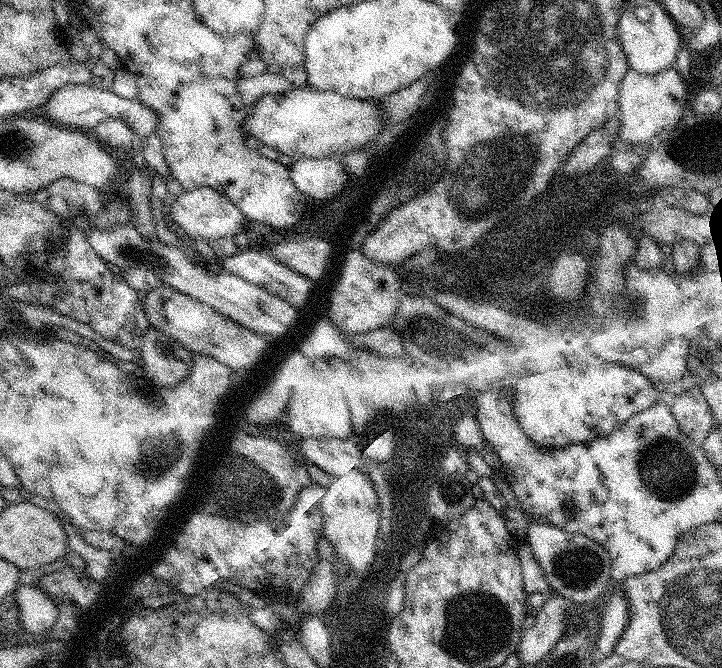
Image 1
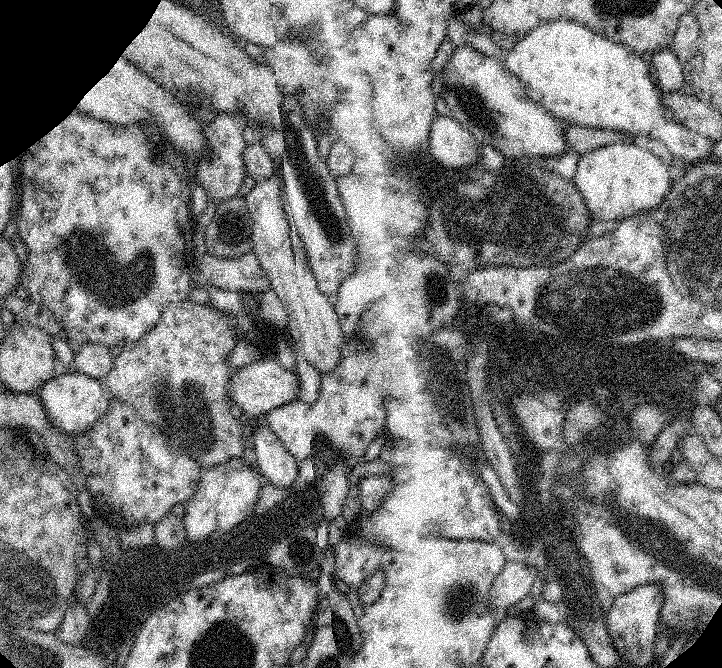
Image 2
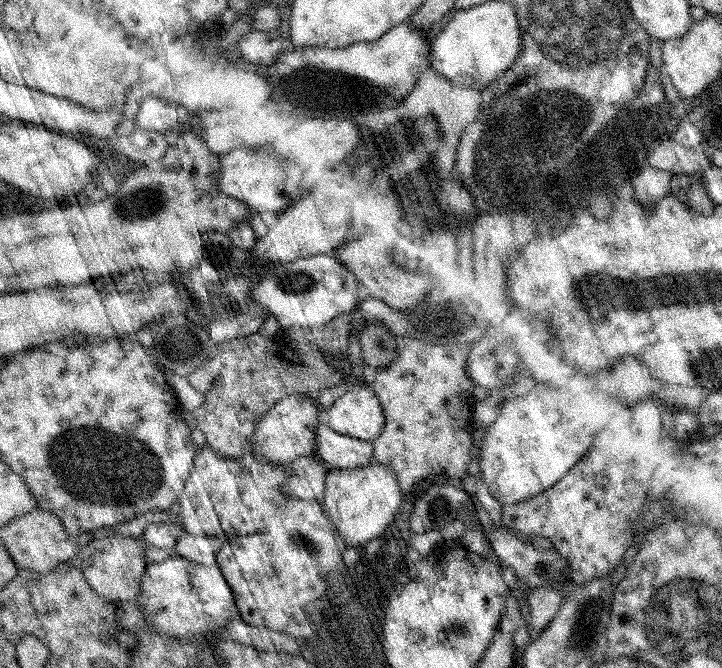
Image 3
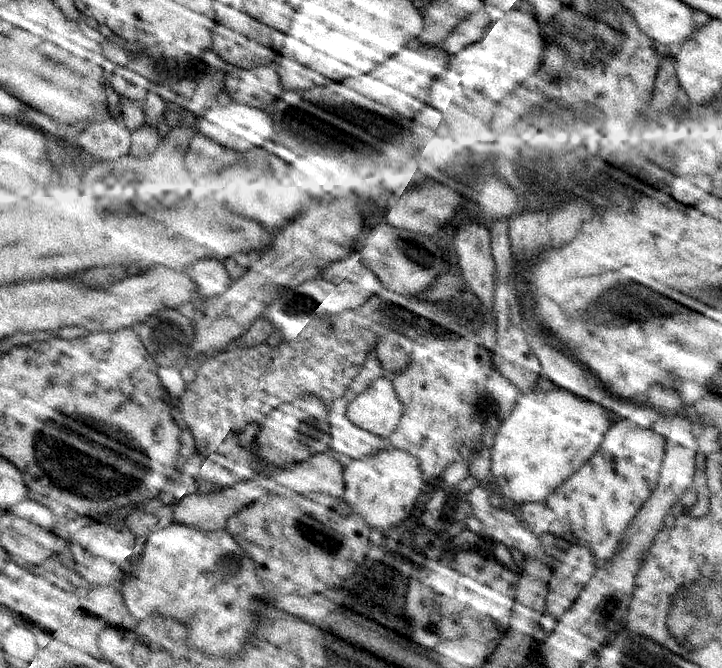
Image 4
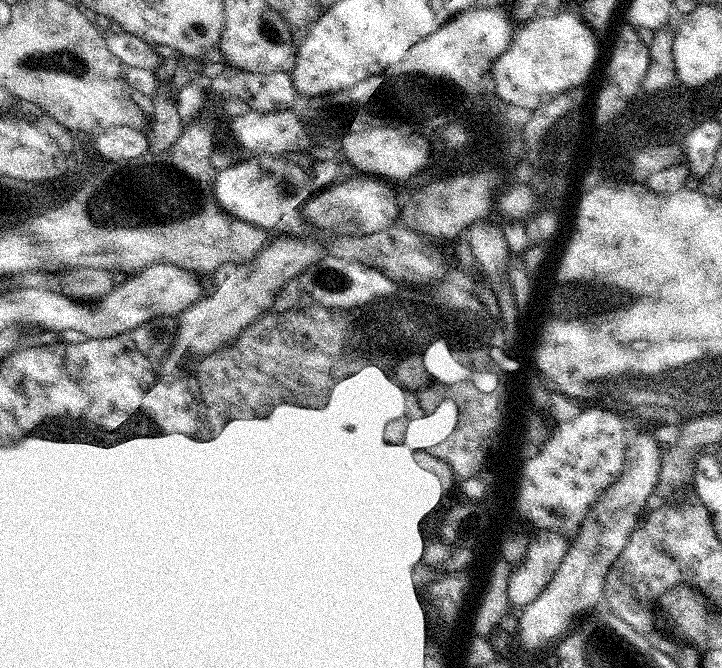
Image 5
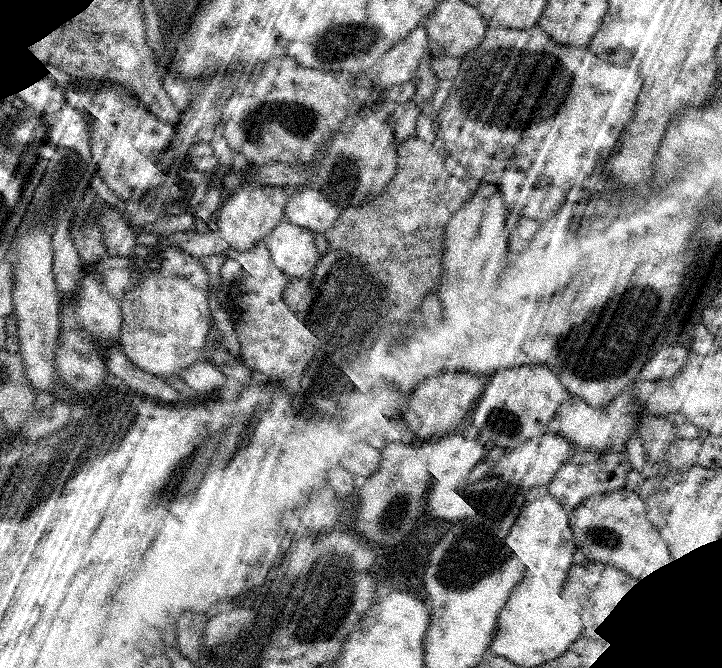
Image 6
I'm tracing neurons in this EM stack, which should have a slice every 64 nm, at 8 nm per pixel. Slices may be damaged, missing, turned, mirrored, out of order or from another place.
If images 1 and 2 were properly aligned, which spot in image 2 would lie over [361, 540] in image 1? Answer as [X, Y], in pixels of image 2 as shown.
[202, 527]

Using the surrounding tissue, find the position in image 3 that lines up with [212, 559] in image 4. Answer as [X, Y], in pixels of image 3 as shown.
[204, 596]

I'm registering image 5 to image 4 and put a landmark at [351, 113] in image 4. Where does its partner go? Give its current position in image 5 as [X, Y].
[399, 89]

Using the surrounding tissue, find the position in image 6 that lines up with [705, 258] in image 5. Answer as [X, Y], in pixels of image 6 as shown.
[100, 587]

